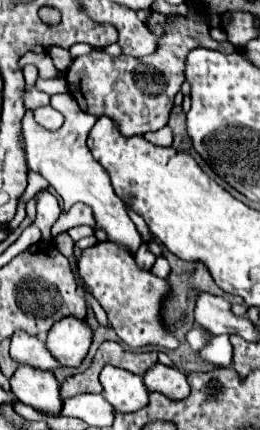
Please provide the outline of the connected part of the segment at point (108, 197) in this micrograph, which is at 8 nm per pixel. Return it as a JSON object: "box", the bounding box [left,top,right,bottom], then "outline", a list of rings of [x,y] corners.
{"box":[23,93,141,254],"outline":[[[71,93],[52,95],[50,104],[64,115],[65,124],[61,126],[61,130],[55,130],[55,132],[45,130],[43,126],[39,126],[33,120],[33,112],[27,112],[23,118],[25,154],[27,154],[29,170],[39,172],[55,188],[55,192],[61,194],[65,210],[69,210],[69,206],[73,206],[73,202],[83,202],[83,204],[91,206],[97,226],[109,234],[109,240],[135,254],[137,248],[141,246],[141,236],[129,218],[125,204],[113,192],[109,174],[93,158],[87,148],[87,137],[93,124],[97,122],[97,116],[89,116],[83,110],[79,110]]]}

